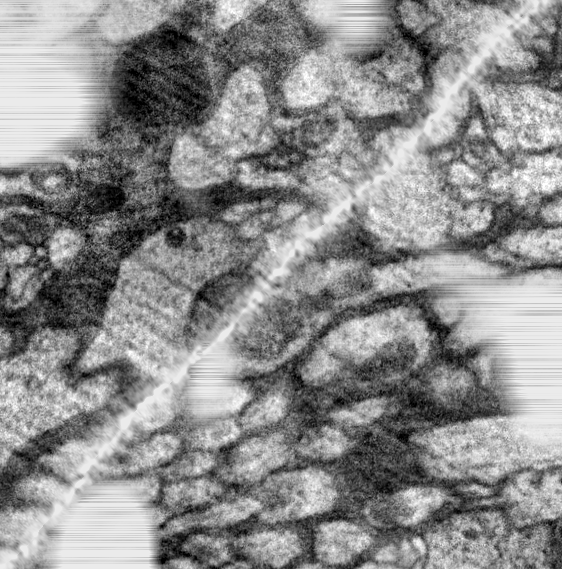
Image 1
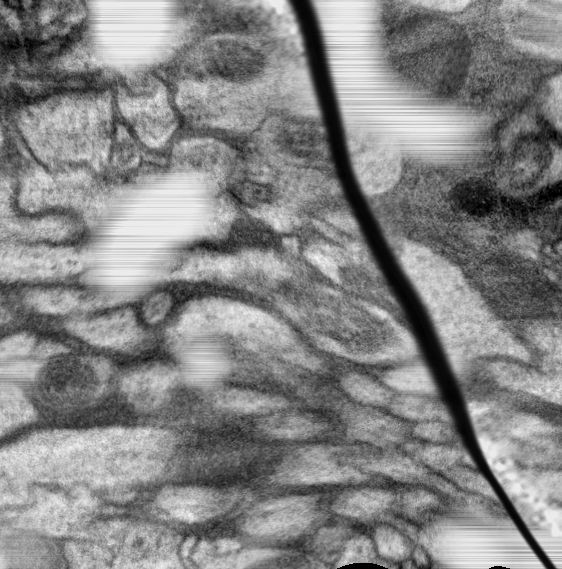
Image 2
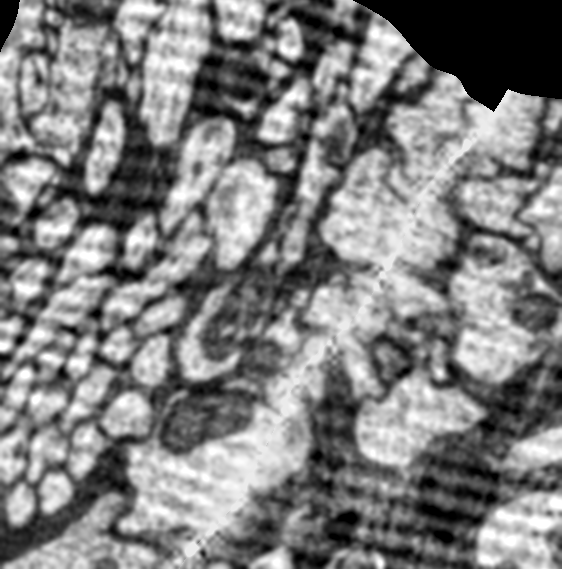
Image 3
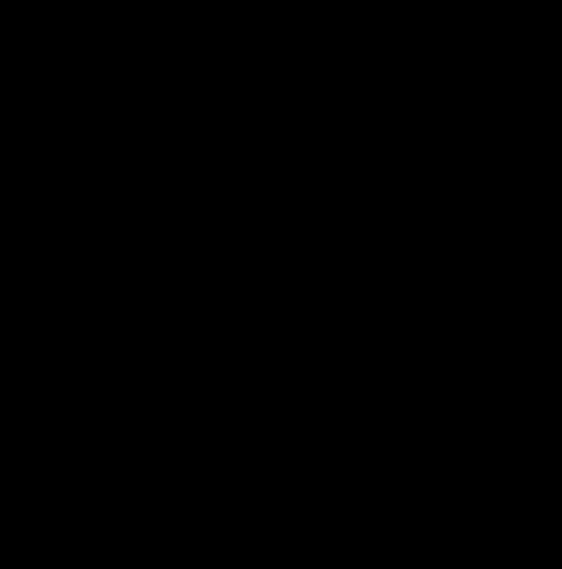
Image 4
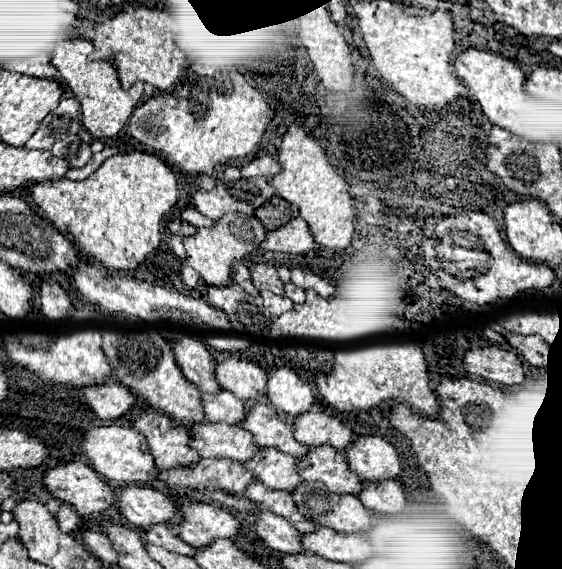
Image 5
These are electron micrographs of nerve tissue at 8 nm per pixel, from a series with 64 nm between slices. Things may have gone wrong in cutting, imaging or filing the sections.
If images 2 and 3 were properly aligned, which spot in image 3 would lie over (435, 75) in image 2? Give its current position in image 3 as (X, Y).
(440, 503)

